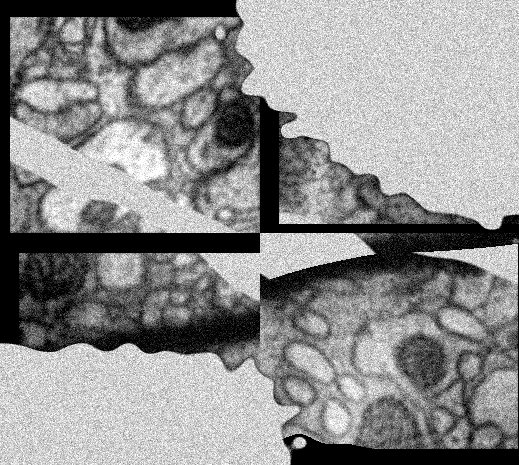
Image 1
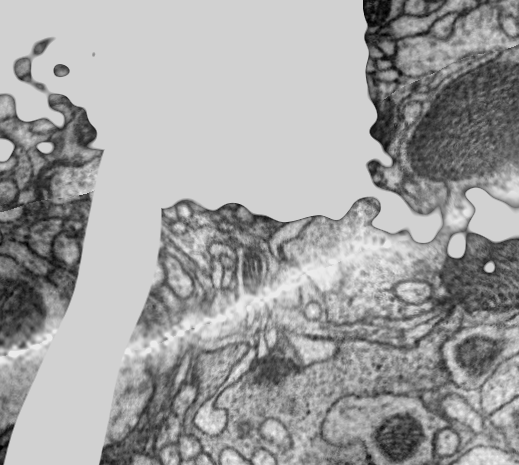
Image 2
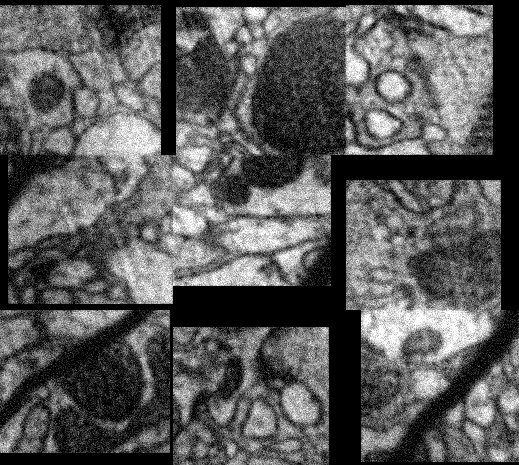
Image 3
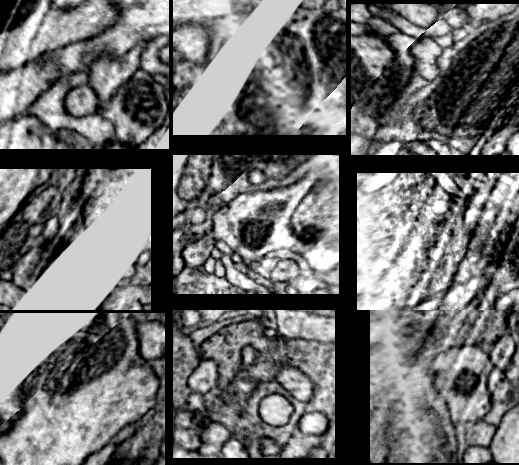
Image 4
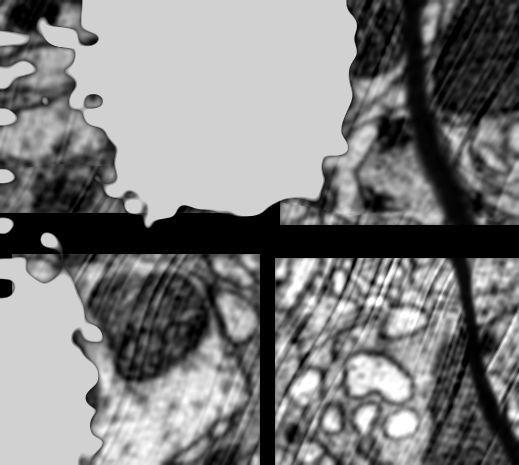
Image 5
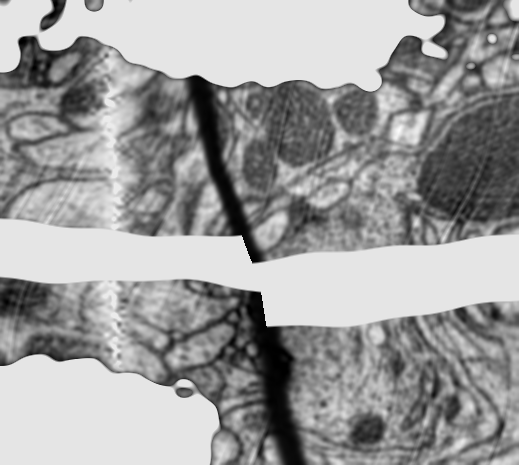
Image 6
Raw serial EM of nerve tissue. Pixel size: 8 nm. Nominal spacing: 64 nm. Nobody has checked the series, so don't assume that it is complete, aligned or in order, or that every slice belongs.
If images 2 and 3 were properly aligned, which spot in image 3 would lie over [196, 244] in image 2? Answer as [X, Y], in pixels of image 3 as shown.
[504, 368]

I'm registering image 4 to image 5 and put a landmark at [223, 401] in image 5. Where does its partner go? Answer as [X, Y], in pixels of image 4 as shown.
[133, 404]

